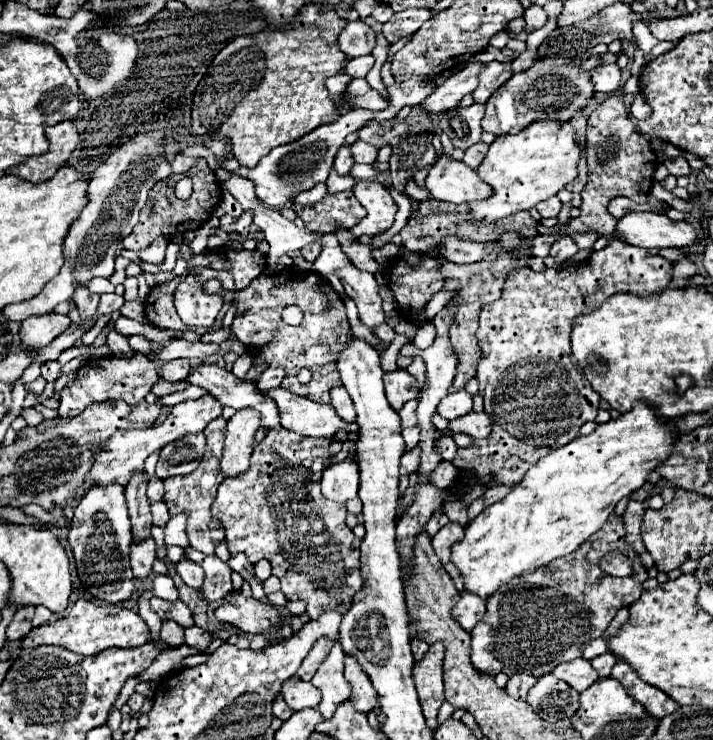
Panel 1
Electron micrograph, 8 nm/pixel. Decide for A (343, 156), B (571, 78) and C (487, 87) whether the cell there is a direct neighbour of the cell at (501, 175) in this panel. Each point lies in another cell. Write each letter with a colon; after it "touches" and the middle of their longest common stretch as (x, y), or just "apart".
A: apart
B: touches (532, 122)
C: apart

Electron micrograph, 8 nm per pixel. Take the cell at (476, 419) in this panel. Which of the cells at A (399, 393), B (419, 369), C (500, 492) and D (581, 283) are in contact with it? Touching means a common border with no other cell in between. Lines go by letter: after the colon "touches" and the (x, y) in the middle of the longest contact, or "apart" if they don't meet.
A: apart
B: apart
C: apart
D: touches (491, 427)

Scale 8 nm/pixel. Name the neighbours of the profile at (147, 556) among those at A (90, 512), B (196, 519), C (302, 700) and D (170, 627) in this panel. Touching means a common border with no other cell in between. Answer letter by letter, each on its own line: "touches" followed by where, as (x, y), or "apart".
A: touches (130, 562)
B: apart
C: apart
D: apart

